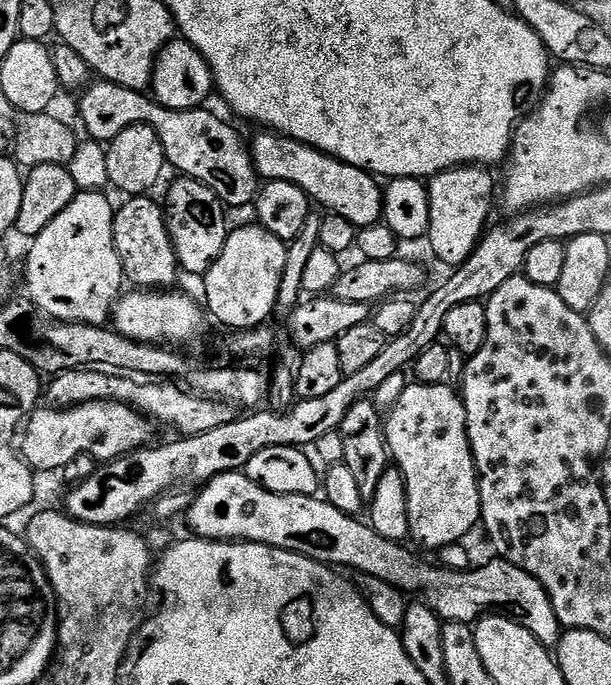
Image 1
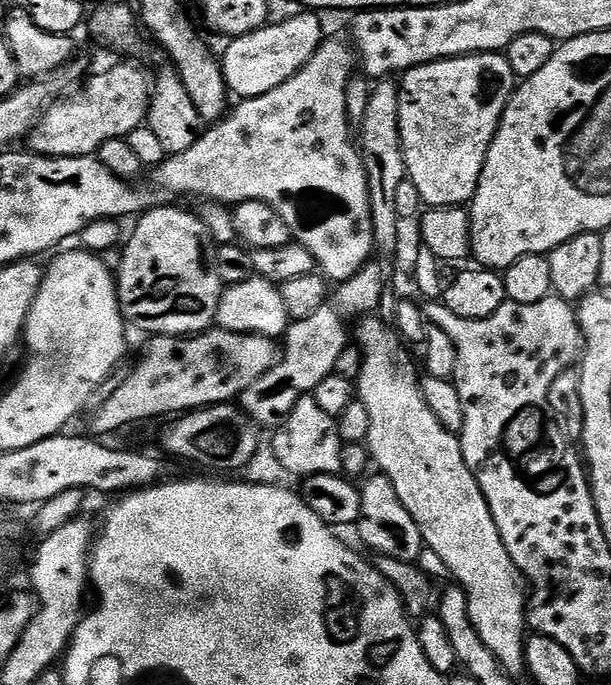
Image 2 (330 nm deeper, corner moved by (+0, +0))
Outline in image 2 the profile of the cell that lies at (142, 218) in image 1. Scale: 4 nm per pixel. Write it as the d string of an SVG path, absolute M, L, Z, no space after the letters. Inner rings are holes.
M157 206L149 208L135 221L136 229L132 232L132 237L123 245L124 257L120 260L120 274L118 270L118 295L120 297L120 312L124 316L125 325L137 328L140 332L148 332L152 336L198 336L201 332L207 332L209 328L216 324L216 311L218 310L218 302L222 285L220 279L216 277L215 271L210 267L209 261L204 260L204 240L206 241L206 233L203 224L200 223L199 215L183 212L180 208L172 208L173 206Z

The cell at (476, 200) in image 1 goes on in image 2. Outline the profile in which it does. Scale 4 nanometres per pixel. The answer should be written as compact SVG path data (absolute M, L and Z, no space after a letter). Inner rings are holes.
M498 52L435 60L399 77L404 171L418 189L421 205L458 208L472 201L486 154L517 84L507 55Z

